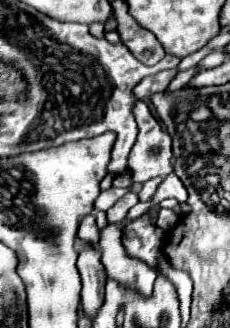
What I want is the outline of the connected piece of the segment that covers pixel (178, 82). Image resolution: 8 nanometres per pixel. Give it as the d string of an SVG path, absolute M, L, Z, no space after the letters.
M195 67L183 72L179 72L165 90L166 94L171 94L172 92L186 86L189 81L196 75L196 71L197 68Z

